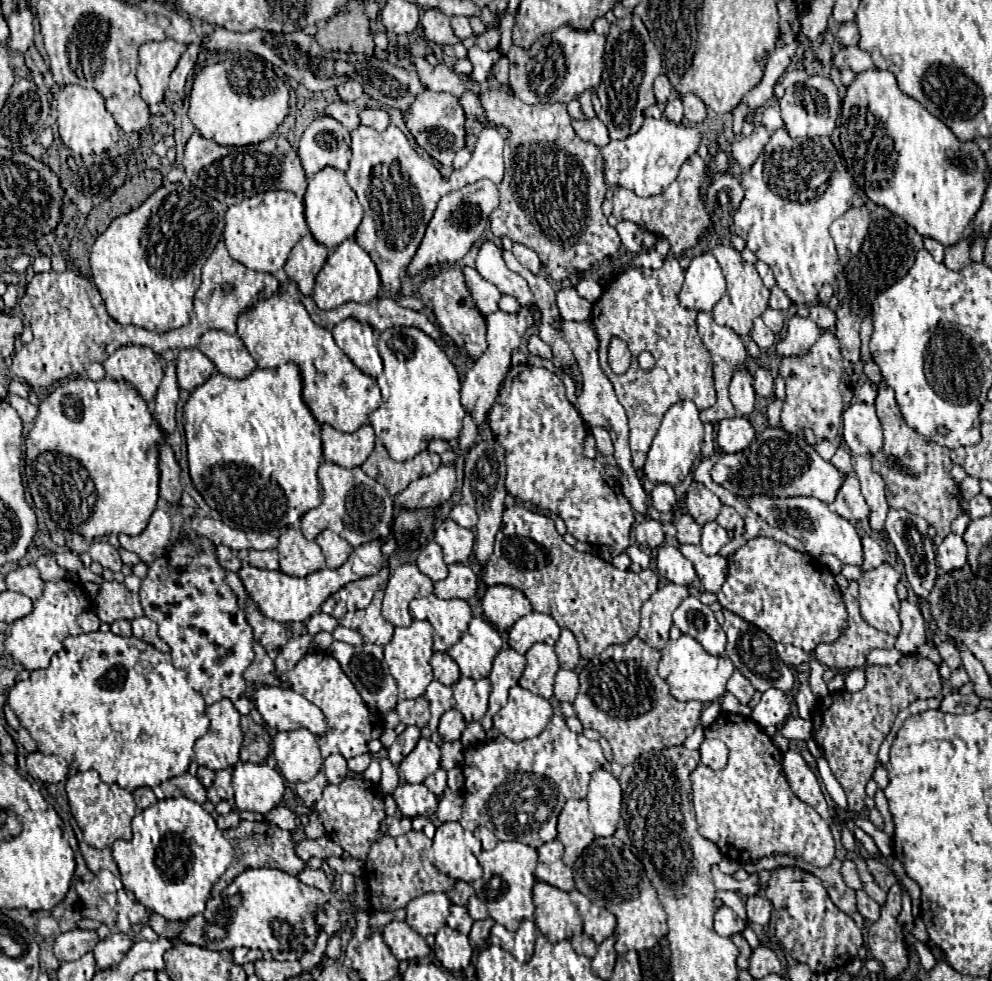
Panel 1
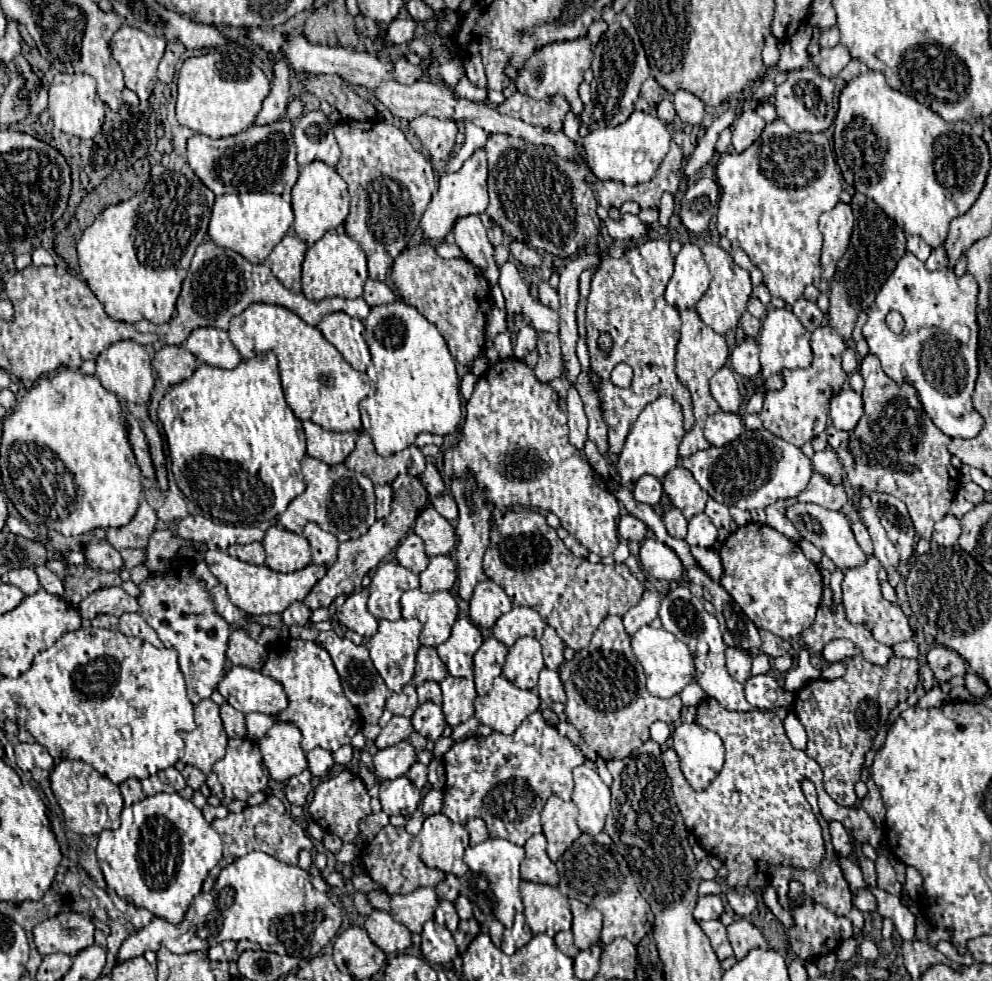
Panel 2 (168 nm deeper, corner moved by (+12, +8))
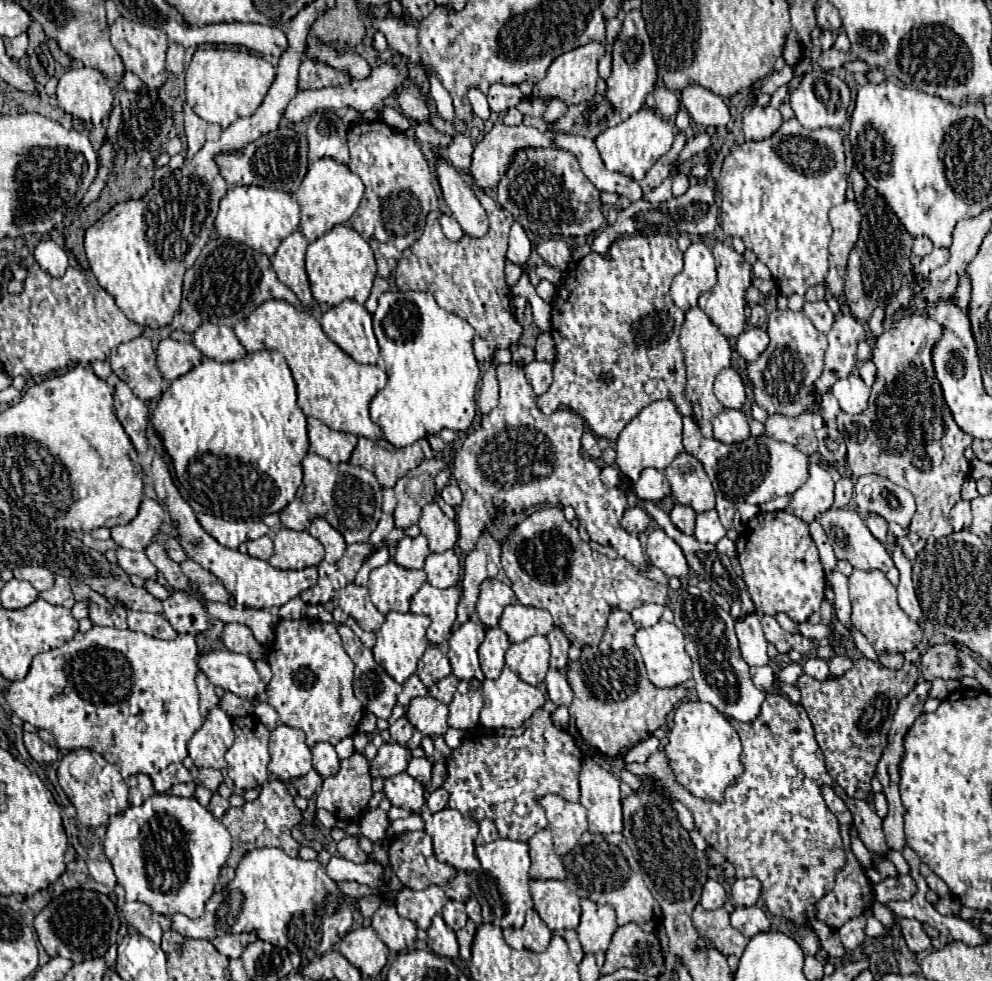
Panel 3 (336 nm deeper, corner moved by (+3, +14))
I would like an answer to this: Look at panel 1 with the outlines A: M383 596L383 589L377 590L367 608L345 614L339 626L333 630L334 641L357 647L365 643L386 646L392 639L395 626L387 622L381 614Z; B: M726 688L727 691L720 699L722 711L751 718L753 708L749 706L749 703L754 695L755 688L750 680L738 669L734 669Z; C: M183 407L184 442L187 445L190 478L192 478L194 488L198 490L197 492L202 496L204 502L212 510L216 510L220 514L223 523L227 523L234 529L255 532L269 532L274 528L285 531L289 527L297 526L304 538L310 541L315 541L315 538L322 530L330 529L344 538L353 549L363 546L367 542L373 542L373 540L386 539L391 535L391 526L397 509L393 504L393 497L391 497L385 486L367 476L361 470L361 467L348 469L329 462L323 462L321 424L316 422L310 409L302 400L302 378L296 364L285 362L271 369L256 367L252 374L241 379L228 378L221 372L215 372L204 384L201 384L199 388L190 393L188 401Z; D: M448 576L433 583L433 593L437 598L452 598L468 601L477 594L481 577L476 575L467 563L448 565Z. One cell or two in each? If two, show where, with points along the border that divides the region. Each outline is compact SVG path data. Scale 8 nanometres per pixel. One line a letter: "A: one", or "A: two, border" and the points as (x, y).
A: two, border (340, 624), (355, 629), (365, 642)
B: two, border (727, 691), (738, 700), (748, 704)
C: two, border (322, 460), (316, 471), (317, 480), (320, 485), (321, 501), (298, 521), (297, 526)
D: one

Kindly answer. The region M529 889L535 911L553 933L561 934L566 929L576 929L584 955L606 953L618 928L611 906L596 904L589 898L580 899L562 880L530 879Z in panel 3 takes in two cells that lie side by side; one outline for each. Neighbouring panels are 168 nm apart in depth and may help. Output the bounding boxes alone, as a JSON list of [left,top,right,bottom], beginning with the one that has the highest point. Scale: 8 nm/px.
[[529,879,582,934],[576,898,618,955]]

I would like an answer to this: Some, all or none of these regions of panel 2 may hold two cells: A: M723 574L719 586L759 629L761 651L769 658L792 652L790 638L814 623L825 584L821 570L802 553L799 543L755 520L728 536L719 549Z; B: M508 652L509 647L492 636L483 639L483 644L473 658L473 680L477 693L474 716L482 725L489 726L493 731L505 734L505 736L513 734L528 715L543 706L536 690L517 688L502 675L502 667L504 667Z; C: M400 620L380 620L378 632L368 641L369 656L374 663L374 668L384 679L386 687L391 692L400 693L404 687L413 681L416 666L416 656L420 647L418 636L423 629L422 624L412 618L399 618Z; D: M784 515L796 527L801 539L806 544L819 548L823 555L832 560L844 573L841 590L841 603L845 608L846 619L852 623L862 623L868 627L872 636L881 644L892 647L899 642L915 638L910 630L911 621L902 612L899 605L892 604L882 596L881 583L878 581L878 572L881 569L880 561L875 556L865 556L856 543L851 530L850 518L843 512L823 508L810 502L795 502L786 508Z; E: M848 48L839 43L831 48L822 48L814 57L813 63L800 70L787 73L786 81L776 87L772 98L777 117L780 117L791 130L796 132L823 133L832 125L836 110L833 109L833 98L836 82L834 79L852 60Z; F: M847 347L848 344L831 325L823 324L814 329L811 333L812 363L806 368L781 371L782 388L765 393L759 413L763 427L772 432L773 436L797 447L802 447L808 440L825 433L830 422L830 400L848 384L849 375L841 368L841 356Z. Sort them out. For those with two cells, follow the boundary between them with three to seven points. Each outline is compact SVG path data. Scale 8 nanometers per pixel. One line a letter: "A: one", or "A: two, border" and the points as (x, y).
A: two, border (759, 629), (767, 629), (789, 641)
B: two, border (501, 675), (498, 675), (492, 681), (491, 688), (484, 695), (477, 696)
C: one
D: two, border (867, 557), (863, 563), (850, 567), (845, 573)
E: two, border (813, 62), (814, 66), (823, 75), (833, 79)
F: one

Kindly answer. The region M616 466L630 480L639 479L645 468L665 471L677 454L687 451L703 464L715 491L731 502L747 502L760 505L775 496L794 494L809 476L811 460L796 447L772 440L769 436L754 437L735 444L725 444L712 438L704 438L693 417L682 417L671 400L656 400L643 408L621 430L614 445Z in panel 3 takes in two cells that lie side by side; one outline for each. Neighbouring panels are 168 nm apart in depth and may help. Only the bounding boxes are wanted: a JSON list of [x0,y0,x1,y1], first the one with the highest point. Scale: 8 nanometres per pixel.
[[614,400,684,480],[682,417,811,505]]

